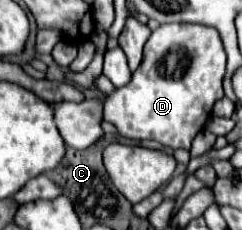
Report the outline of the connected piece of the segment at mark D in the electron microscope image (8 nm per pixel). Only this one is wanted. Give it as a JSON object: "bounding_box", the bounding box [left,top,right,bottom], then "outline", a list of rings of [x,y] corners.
{"bounding_box":[104,24,226,150],"outline":[[[162,24],[158,30],[154,30],[144,46],[144,60],[142,64],[138,66],[138,70],[132,74],[132,80],[118,88],[114,94],[108,96],[108,102],[104,104],[104,120],[112,122],[116,128],[118,128],[118,134],[124,136],[124,138],[132,138],[132,140],[156,140],[164,146],[170,146],[174,150],[182,148],[182,150],[190,150],[190,144],[194,140],[194,136],[204,128],[204,122],[208,120],[210,112],[212,112],[212,106],[216,100],[220,100],[224,96],[224,88],[222,88],[222,82],[224,82],[224,74],[226,74],[226,50],[224,50],[224,44],[222,44],[222,38],[218,34],[216,28],[212,26],[202,26],[202,24]]]}

